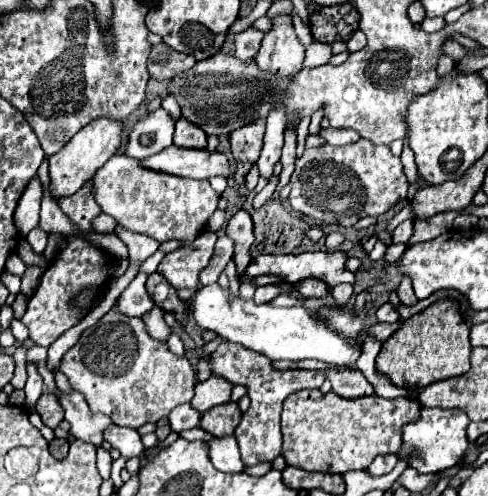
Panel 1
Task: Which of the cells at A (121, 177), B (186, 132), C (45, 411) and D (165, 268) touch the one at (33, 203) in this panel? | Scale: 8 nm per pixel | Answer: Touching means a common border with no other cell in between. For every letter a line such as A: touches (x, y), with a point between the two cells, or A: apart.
A: apart
B: apart
C: apart
D: apart

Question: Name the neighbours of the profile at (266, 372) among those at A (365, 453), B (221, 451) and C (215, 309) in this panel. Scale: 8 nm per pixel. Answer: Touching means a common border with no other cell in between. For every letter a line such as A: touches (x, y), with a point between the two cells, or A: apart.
A: touches (282, 411)
B: touches (238, 450)
C: touches (250, 349)

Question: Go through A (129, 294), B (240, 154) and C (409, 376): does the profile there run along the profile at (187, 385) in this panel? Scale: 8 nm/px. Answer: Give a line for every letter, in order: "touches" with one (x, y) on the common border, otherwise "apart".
A: touches (127, 314)
B: apart
C: apart

